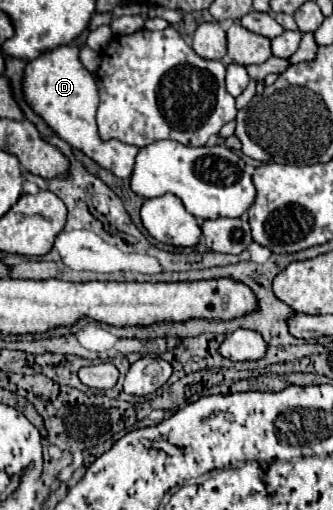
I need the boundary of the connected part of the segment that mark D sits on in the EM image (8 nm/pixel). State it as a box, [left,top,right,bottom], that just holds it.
[24,45,140,179]

